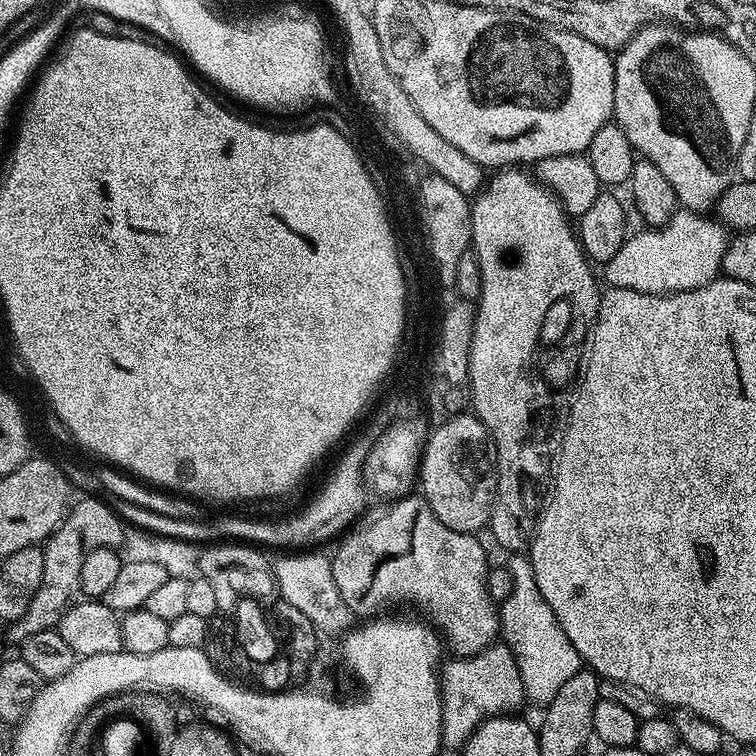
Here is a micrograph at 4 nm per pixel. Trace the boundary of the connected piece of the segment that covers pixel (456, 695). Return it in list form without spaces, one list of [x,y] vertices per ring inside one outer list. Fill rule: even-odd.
[[[497,642],[492,644],[484,651],[480,651],[478,655],[472,655],[467,657],[457,657],[452,658],[452,661],[445,661],[440,670],[440,688],[441,688],[441,698],[442,698],[442,740],[441,743],[448,749],[456,748],[456,750],[461,749],[465,741],[472,736],[474,730],[478,728],[478,726],[485,723],[487,720],[491,720],[495,716],[509,715],[515,713],[518,709],[516,709],[521,702],[525,701],[524,695],[524,687],[522,686],[521,680],[521,672],[518,670],[516,656],[512,651],[509,650],[508,645],[503,642]]]

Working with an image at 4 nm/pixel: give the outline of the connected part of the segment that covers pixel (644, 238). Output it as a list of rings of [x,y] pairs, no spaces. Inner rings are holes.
[[[681,207],[670,222],[660,228],[648,226],[643,229],[645,232],[633,231],[625,240],[622,250],[618,250],[618,254],[603,265],[603,283],[608,288],[638,290],[642,294],[655,296],[706,287],[721,275],[724,255],[730,243],[724,225],[708,218],[707,215]]]

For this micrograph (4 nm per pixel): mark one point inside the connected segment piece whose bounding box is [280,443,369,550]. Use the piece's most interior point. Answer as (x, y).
(343, 498)

